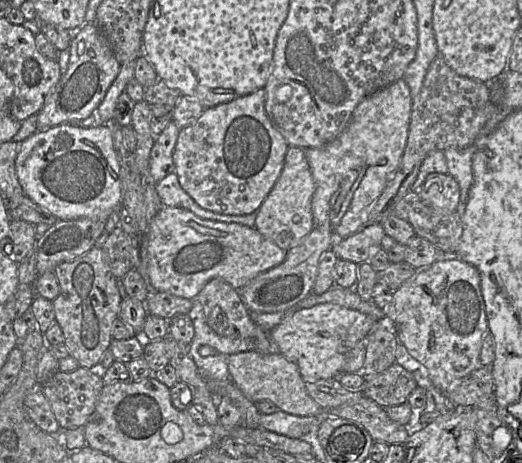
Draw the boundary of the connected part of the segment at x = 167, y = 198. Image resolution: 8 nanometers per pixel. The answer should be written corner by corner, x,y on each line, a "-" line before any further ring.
175,172
157,182
155,188
164,207
183,208
201,219
255,227
258,210
247,215
224,215
203,209
184,191

